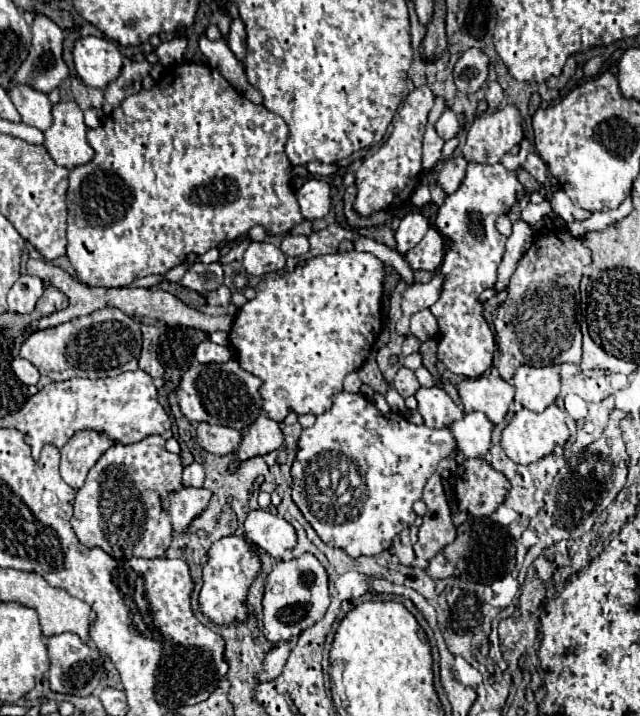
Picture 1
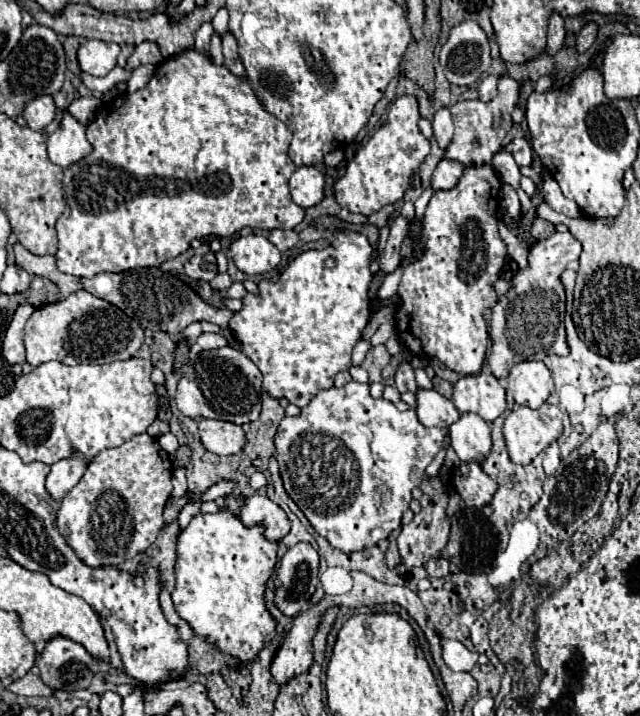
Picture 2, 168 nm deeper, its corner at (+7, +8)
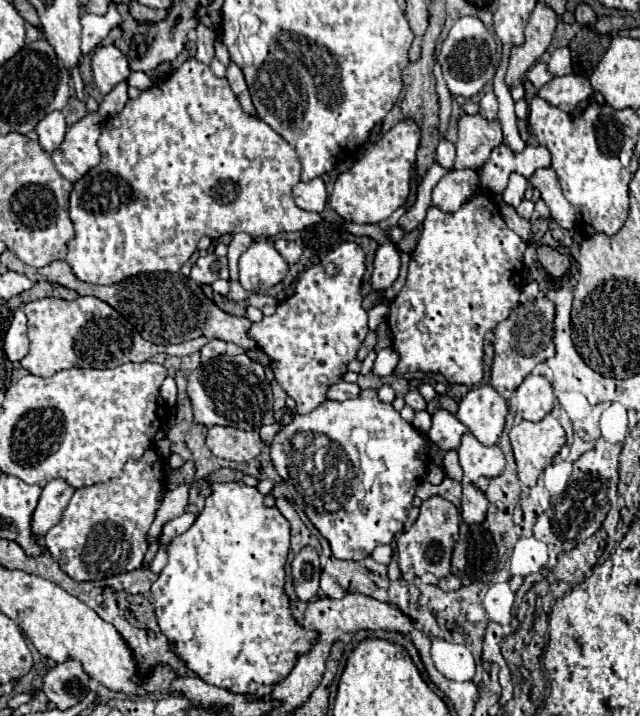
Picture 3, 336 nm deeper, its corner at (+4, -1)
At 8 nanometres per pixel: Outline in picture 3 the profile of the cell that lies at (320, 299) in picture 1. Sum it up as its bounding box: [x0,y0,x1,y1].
[248,242,368,414]

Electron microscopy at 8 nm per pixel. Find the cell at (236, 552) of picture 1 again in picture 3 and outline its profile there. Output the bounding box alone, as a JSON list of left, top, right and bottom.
[152,482,316,694]

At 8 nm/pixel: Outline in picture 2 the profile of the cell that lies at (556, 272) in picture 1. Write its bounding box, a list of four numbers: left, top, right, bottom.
[489,233,581,379]

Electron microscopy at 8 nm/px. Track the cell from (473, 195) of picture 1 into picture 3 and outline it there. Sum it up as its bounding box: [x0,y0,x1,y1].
[388,194,528,386]

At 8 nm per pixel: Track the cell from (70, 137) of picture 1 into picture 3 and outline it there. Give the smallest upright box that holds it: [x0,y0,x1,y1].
[52,114,104,182]

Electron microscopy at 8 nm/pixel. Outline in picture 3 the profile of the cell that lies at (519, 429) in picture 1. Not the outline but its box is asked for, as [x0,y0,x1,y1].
[510,414,566,486]

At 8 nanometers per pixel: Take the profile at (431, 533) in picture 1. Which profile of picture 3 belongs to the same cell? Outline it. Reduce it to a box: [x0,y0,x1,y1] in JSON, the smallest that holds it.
[396,496,460,580]

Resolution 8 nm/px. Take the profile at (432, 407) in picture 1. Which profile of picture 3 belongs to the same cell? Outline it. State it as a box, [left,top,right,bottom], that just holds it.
[428,410,468,450]

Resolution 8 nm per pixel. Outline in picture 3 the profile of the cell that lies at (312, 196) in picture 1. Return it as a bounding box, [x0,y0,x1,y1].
[292,178,328,212]

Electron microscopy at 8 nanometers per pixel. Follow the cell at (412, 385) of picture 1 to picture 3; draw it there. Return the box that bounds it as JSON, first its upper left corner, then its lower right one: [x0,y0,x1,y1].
[406,390,426,412]

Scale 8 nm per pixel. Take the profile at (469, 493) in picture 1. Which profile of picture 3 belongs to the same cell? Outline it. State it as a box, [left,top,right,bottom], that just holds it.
[460,484,490,524]

